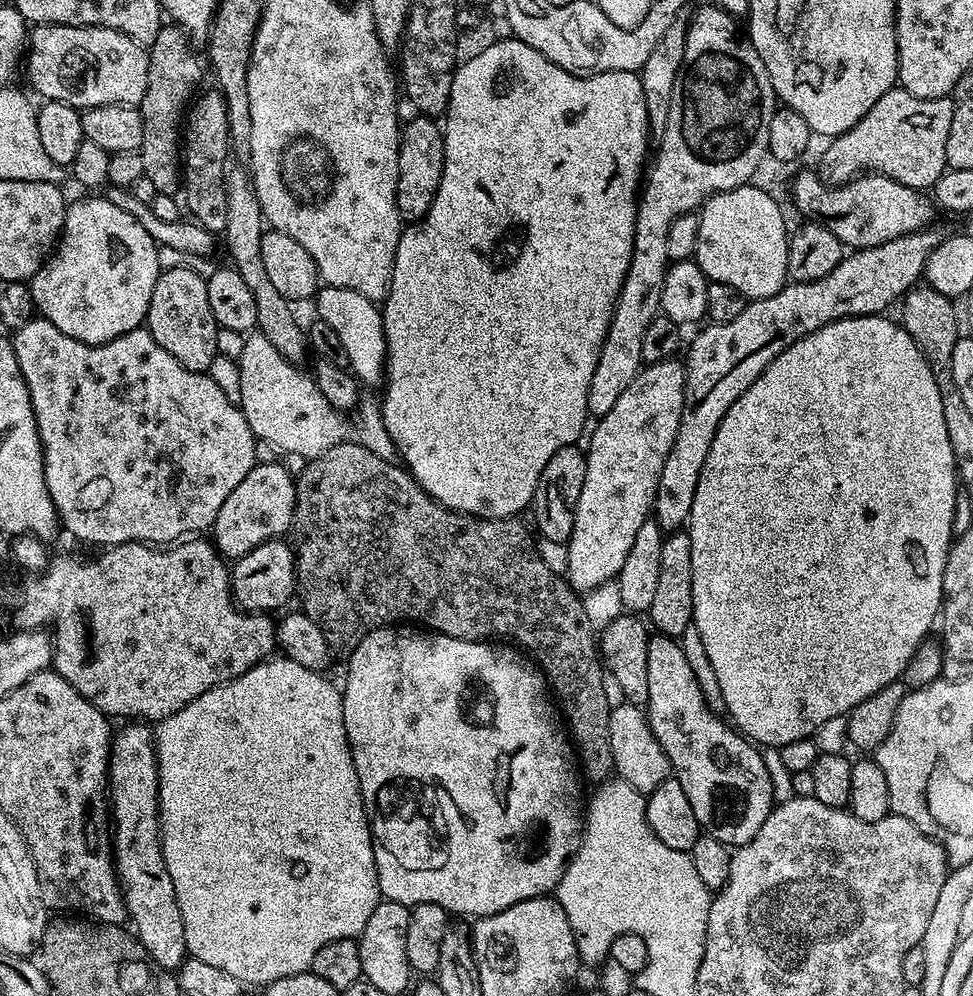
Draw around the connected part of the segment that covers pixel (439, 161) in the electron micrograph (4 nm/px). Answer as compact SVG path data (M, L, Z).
M413 115L413 120L400 129L398 150L398 186L396 205L401 217L408 222L423 221L434 202L444 169L444 133L441 125L431 116Z

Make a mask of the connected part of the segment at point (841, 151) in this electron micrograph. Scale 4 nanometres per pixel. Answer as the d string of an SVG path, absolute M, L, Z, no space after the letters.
M894 86L886 94L882 94L882 98L878 98L878 102L874 102L874 106L870 106L868 113L853 128L846 130L841 136L831 137L825 143L828 145L825 146L824 153L820 156L818 175L829 186L833 184L845 184L861 174L875 174L877 176L888 176L891 180L897 180L898 183L904 184L908 188L915 188L917 190L925 190L924 188L931 189L938 182L940 175L948 168L948 163L946 162L946 134L950 134L950 118L954 118L954 104L949 97L914 98L914 94L910 94L905 88Z

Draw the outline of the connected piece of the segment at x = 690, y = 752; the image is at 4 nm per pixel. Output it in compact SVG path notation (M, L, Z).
M653 635L648 641L646 671L648 725L670 758L674 778L686 792L694 818L718 842L729 846L750 843L774 807L772 776L760 757L761 749L713 712L686 662L686 654L682 654L679 639Z

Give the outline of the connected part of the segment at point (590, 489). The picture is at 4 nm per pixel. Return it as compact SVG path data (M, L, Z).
M673 358L641 367L614 402L614 410L597 419L597 429L586 445L586 482L578 494L574 530L567 542L566 583L577 594L615 581L638 529L651 513L658 478L682 418L684 364L678 361Z

